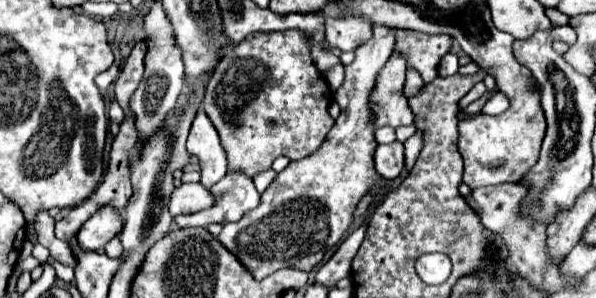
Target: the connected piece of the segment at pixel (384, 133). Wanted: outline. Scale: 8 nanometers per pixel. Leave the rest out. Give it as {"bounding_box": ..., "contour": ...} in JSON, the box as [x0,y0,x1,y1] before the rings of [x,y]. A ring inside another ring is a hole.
{"bounding_box":[374,126,396,144],"contour":[[[390,126],[378,128],[378,130],[374,132],[374,138],[376,138],[378,144],[390,144],[390,142],[396,140],[396,136],[394,136],[394,128],[390,128]]]}

